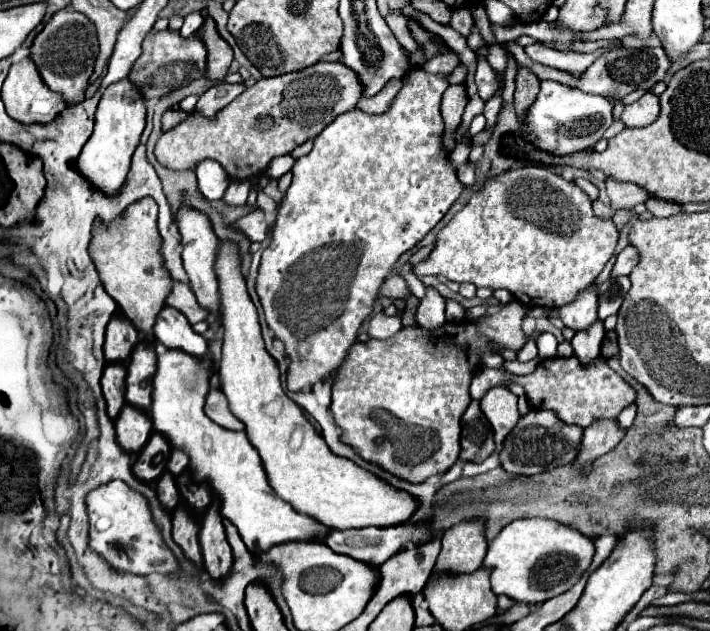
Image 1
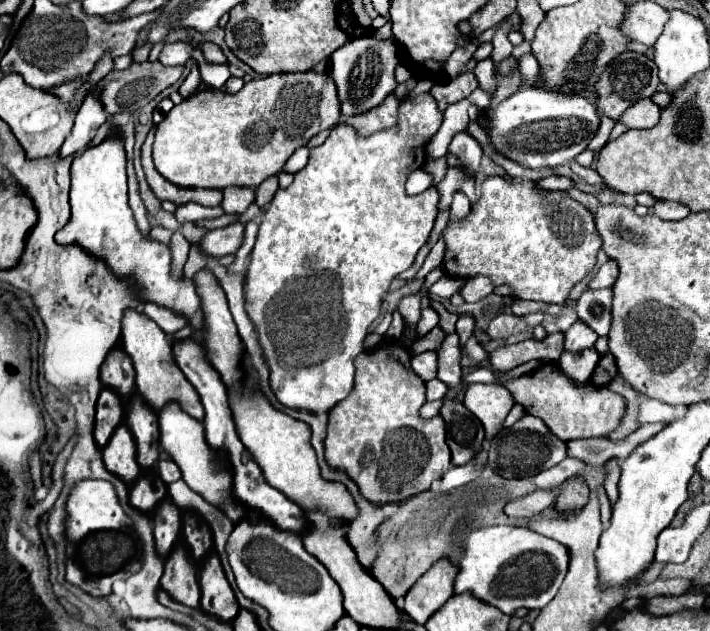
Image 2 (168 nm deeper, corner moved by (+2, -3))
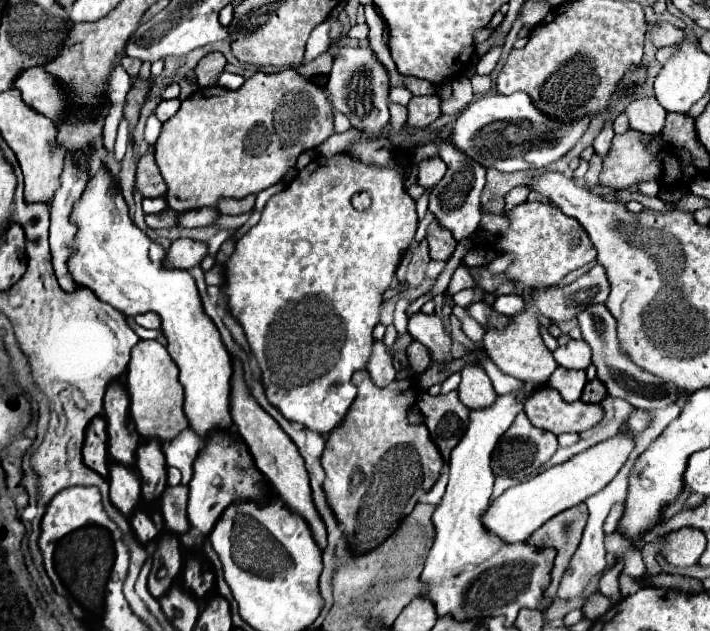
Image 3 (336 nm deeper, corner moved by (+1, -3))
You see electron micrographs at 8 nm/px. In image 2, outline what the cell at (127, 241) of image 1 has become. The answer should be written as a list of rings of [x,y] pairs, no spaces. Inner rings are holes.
[[[128,310],[122,320],[122,348],[132,358],[134,370],[136,370],[136,394],[148,404],[154,412],[160,412],[168,402],[176,402],[188,416],[202,420],[204,408],[200,402],[198,392],[194,386],[186,380],[182,370],[178,368],[174,356],[172,356],[172,344],[168,336],[146,316],[142,316],[138,310]]]

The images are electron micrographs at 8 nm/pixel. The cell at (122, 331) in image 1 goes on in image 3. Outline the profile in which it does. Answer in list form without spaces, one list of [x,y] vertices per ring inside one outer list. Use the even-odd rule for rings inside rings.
[[[111,382],[105,394],[105,420],[107,420],[107,434],[109,434],[109,456],[115,462],[133,466],[135,464],[135,450],[139,446],[139,432],[135,432],[135,424],[129,414],[129,396],[127,388],[121,382]]]

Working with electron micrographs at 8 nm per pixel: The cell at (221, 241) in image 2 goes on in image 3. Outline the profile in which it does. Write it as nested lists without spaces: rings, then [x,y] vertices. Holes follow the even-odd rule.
[[[181,238],[171,244],[167,250],[167,266],[173,268],[193,268],[203,262],[207,256],[207,244],[193,240],[193,238]]]

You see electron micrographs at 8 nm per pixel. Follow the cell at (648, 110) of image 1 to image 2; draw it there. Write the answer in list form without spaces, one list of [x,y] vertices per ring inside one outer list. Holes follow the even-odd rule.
[[[652,98],[638,100],[620,118],[620,122],[626,124],[628,128],[654,128],[658,120],[660,120],[660,106],[656,106]]]

